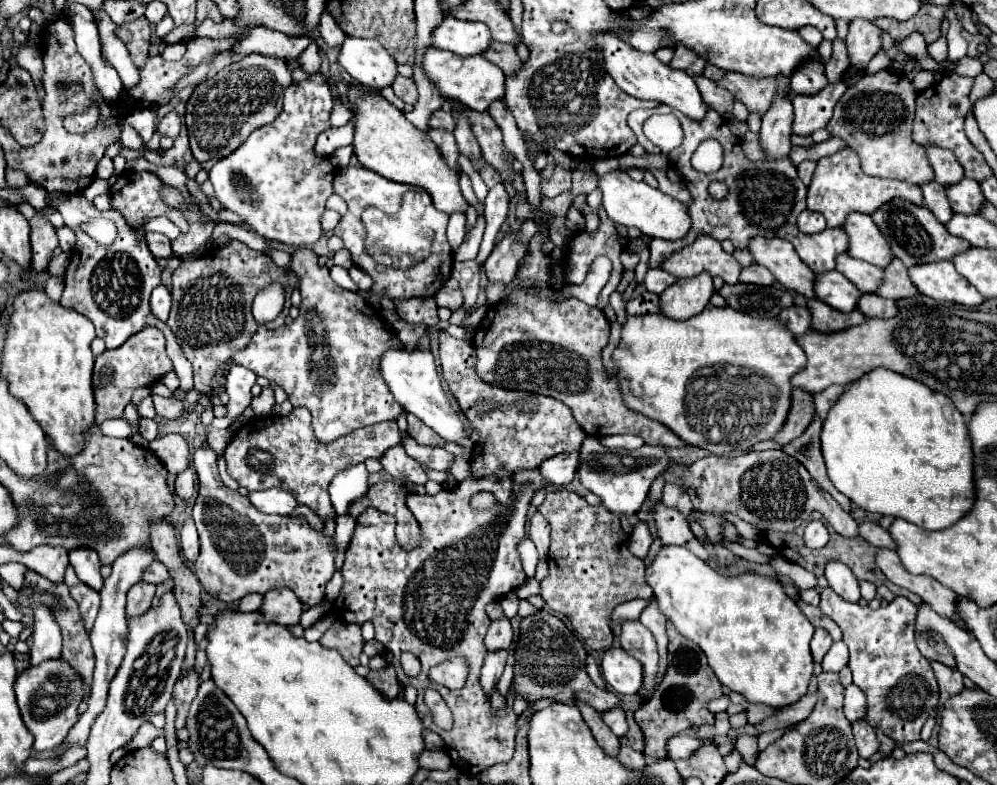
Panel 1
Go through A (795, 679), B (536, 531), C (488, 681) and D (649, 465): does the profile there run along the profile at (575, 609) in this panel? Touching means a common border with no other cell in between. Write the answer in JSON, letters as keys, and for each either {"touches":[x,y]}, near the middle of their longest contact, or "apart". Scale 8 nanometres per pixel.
{"A":{"touches":[647,582]},"B":{"touches":[550,532]},"C":"apart","D":{"touches":[608,510]}}

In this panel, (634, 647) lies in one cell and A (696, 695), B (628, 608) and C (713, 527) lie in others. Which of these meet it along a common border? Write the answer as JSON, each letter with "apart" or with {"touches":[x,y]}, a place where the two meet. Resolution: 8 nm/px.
{"A":{"touches":[652,693]},"B":{"touches":[623,623]},"C":"apart"}

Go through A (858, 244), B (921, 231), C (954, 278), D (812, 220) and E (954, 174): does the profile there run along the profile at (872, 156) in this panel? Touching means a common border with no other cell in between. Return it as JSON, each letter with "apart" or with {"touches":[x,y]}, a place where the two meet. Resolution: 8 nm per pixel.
{"A":"apart","B":"apart","C":"apart","D":"apart","E":{"touches":[929,162]}}

